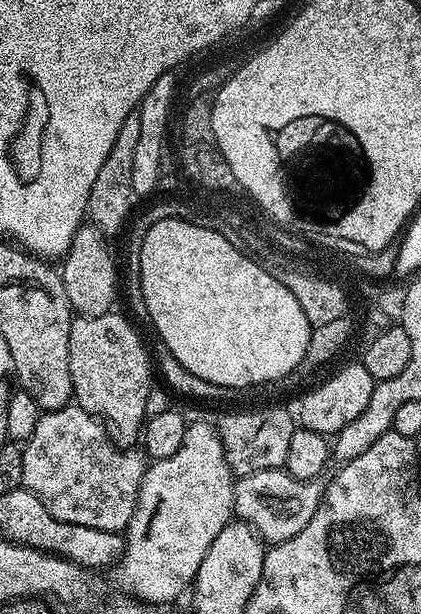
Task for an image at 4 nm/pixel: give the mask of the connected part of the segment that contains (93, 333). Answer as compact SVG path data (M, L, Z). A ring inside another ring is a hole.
M115 313L72 319L69 372L76 405L102 421L117 446L129 448L138 443L148 415L145 405L153 385L153 360L132 324Z

